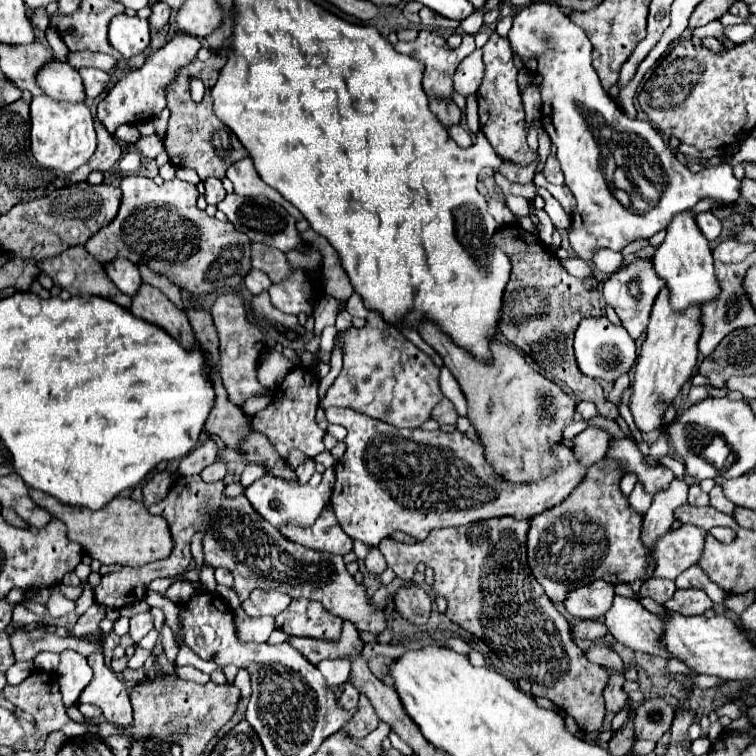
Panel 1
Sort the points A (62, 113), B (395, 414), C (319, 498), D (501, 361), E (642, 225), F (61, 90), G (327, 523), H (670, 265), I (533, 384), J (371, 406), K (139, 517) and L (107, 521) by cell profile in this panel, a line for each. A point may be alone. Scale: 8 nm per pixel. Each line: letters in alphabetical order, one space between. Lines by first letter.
A
B J
C
D I
E
F
G
H
K L

